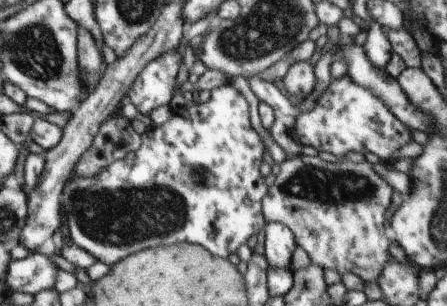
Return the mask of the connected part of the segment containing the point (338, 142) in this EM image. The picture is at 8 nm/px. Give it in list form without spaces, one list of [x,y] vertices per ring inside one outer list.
[[[347,75],[331,80],[316,105],[297,116],[294,130],[300,144],[312,146],[316,151],[327,151],[338,158],[350,151],[363,154],[370,151],[383,161],[390,159],[403,145],[414,142],[411,127],[402,123],[371,90],[358,85]]]

